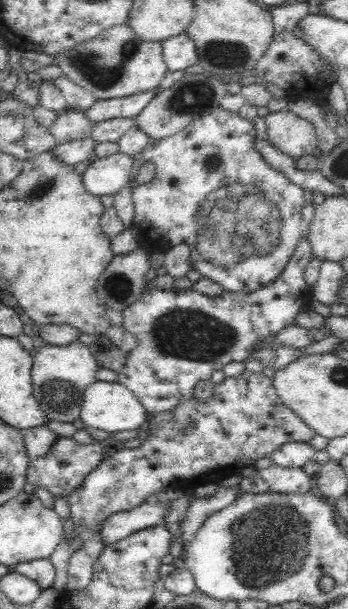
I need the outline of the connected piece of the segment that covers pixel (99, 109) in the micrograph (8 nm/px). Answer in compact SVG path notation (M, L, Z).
M155 89L106 100L96 100L91 108L84 110L91 124L116 118L135 119L143 107L149 105L149 100L156 94Z

